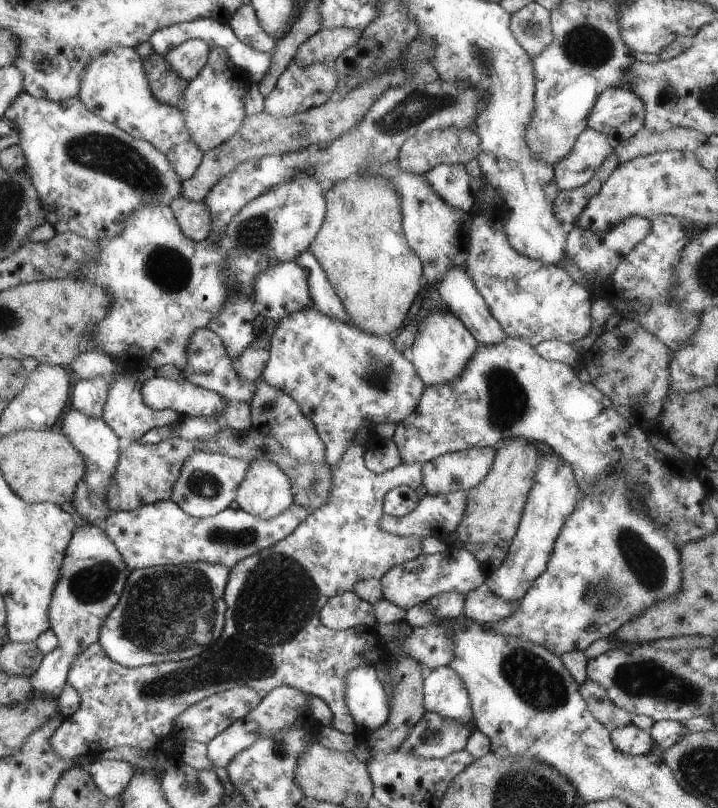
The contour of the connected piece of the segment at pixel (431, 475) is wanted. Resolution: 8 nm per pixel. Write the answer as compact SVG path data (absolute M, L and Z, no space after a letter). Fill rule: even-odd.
M471 447L446 453L422 467L424 488L428 495L467 491L476 486L492 468L497 447Z

